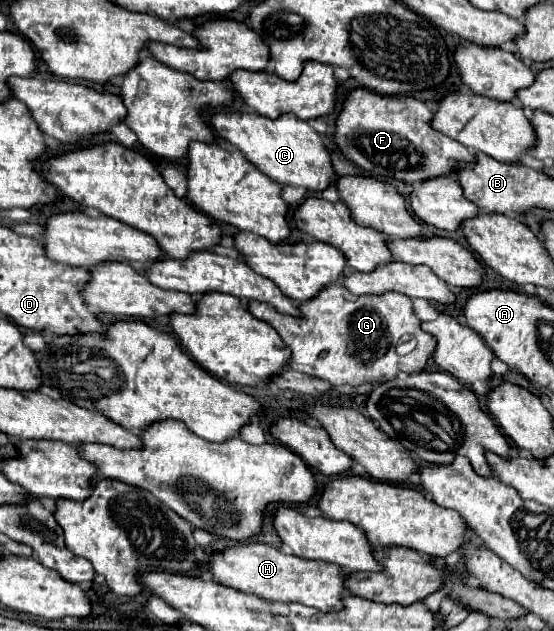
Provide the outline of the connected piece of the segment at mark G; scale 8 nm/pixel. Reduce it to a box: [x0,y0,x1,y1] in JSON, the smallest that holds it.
[248,283,436,385]

